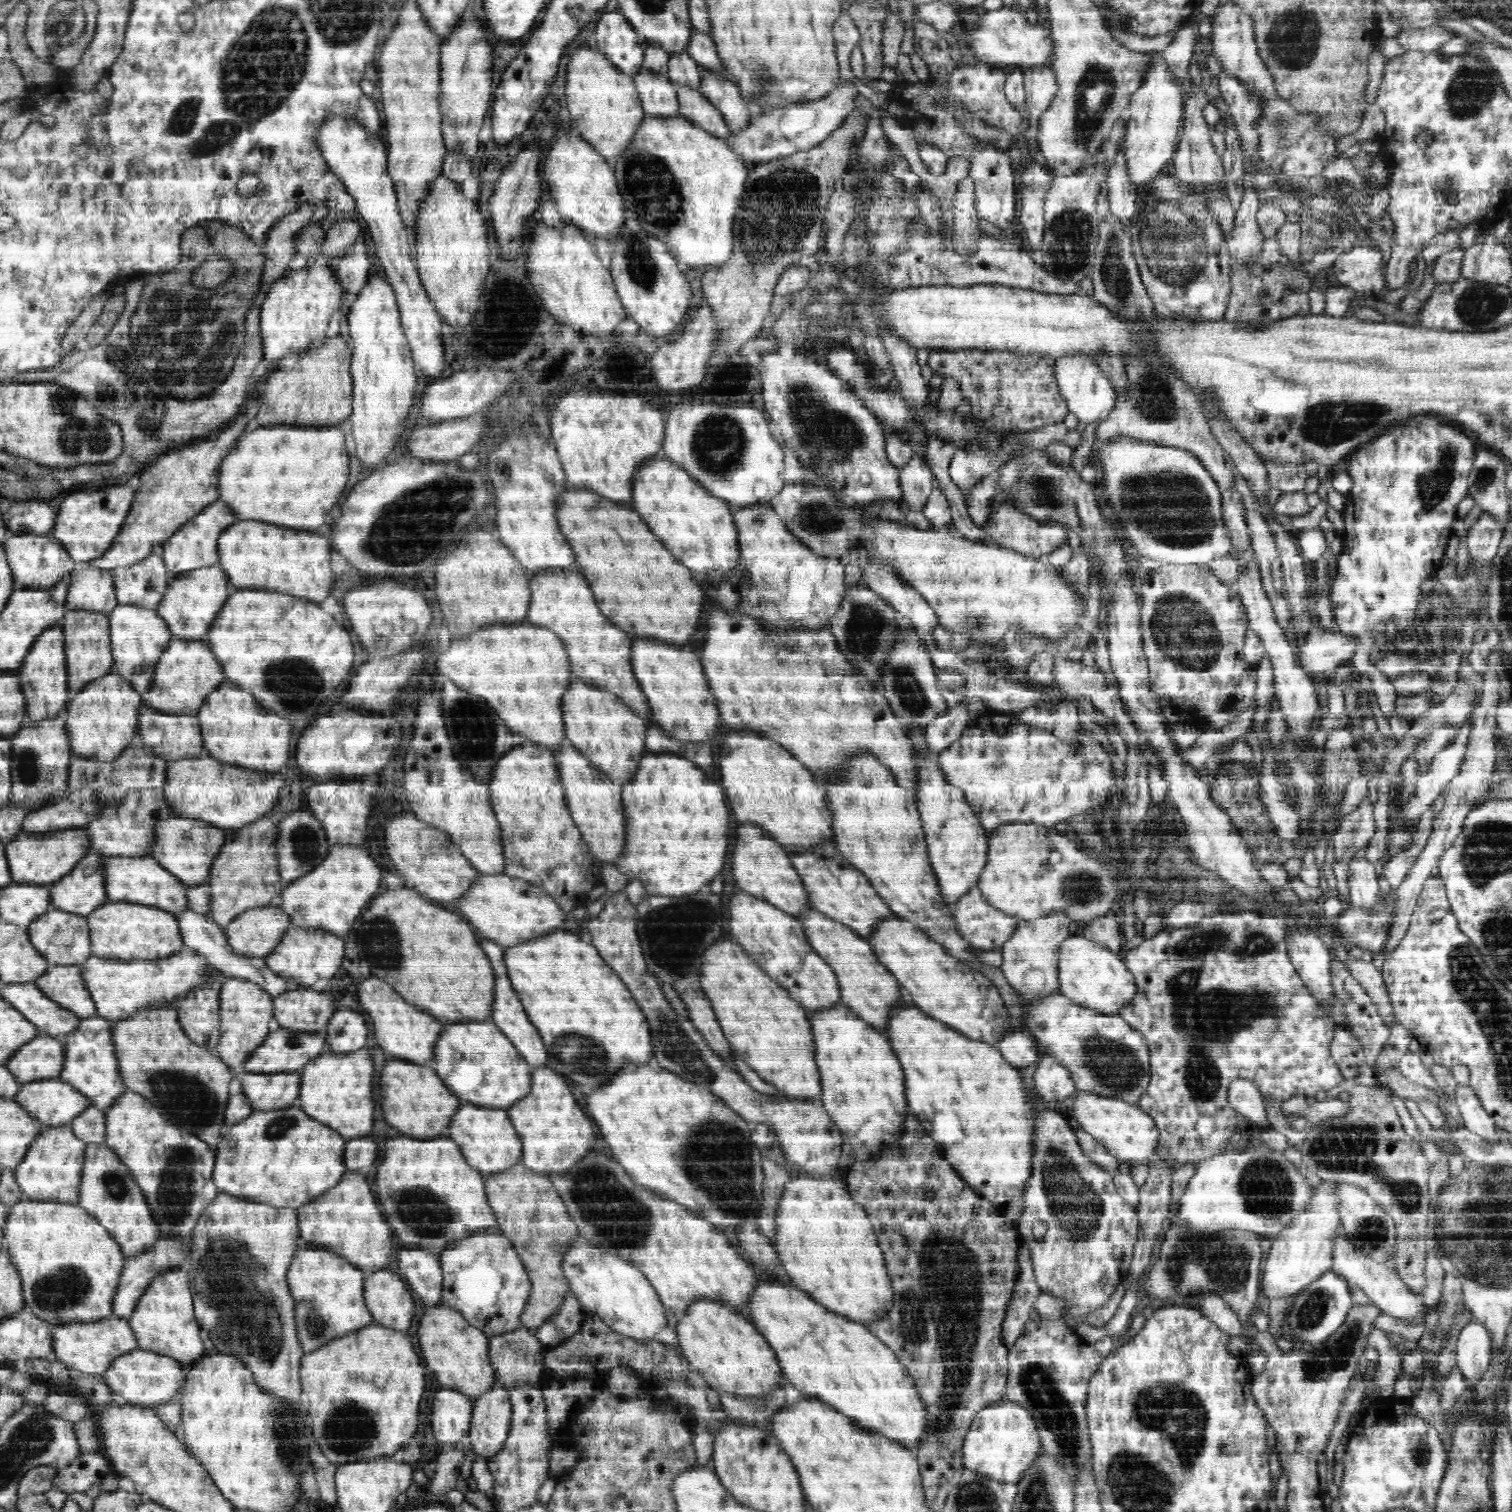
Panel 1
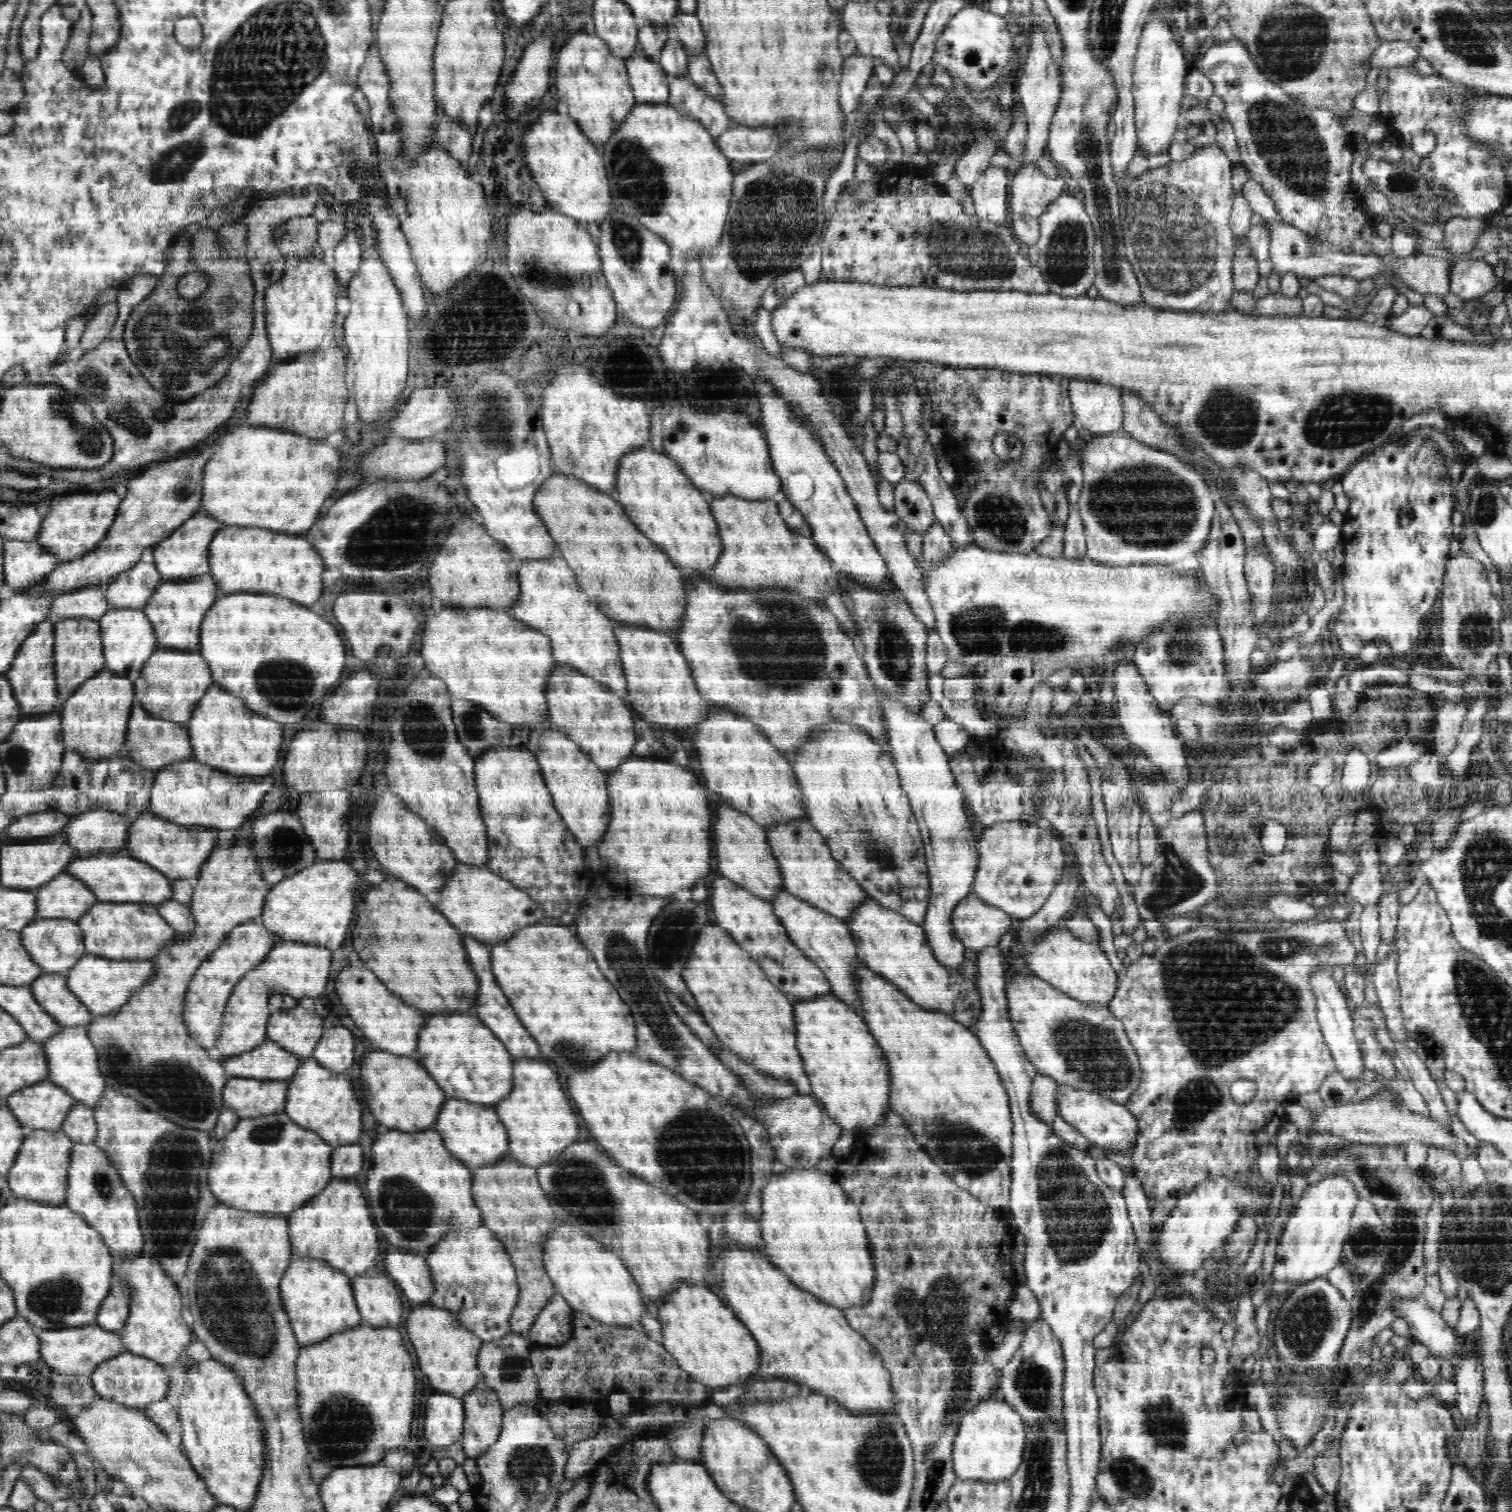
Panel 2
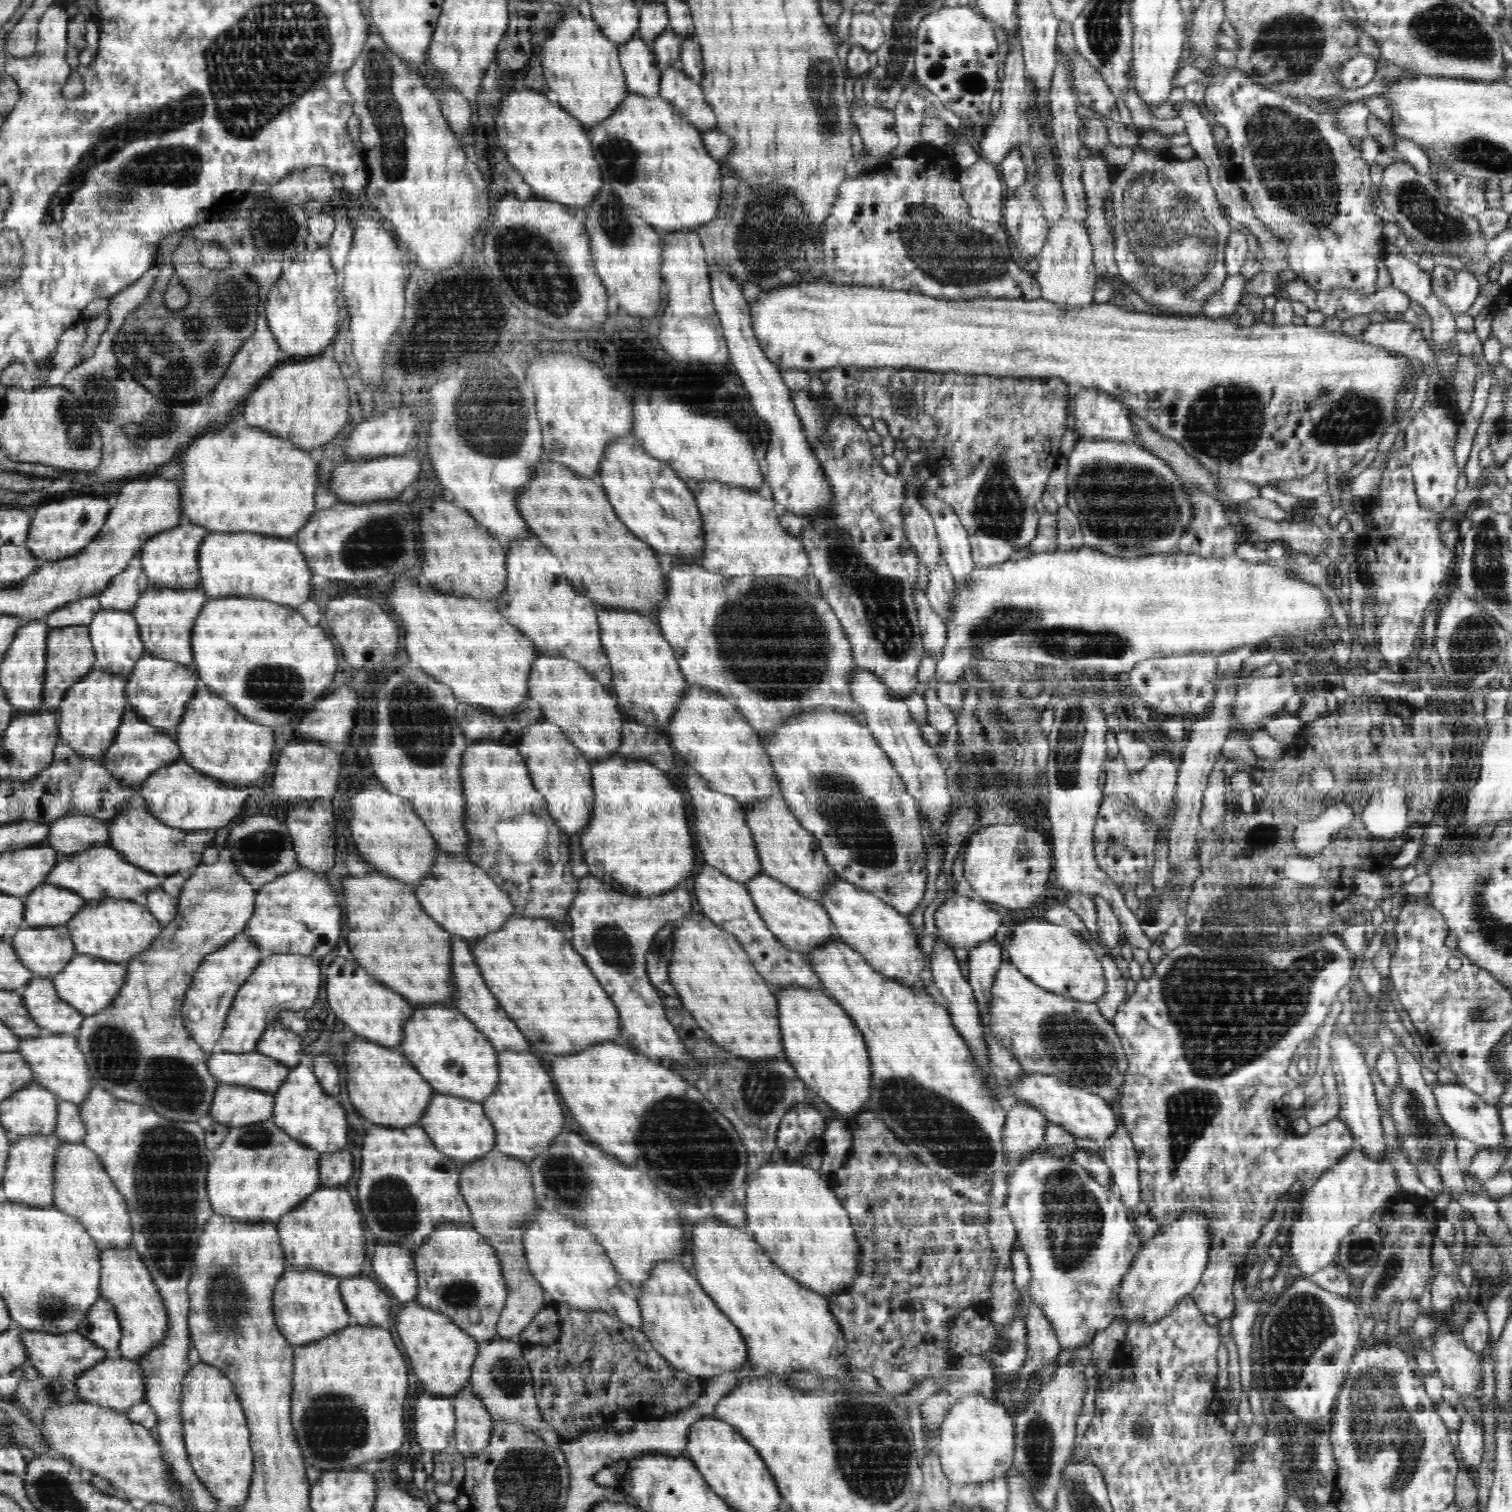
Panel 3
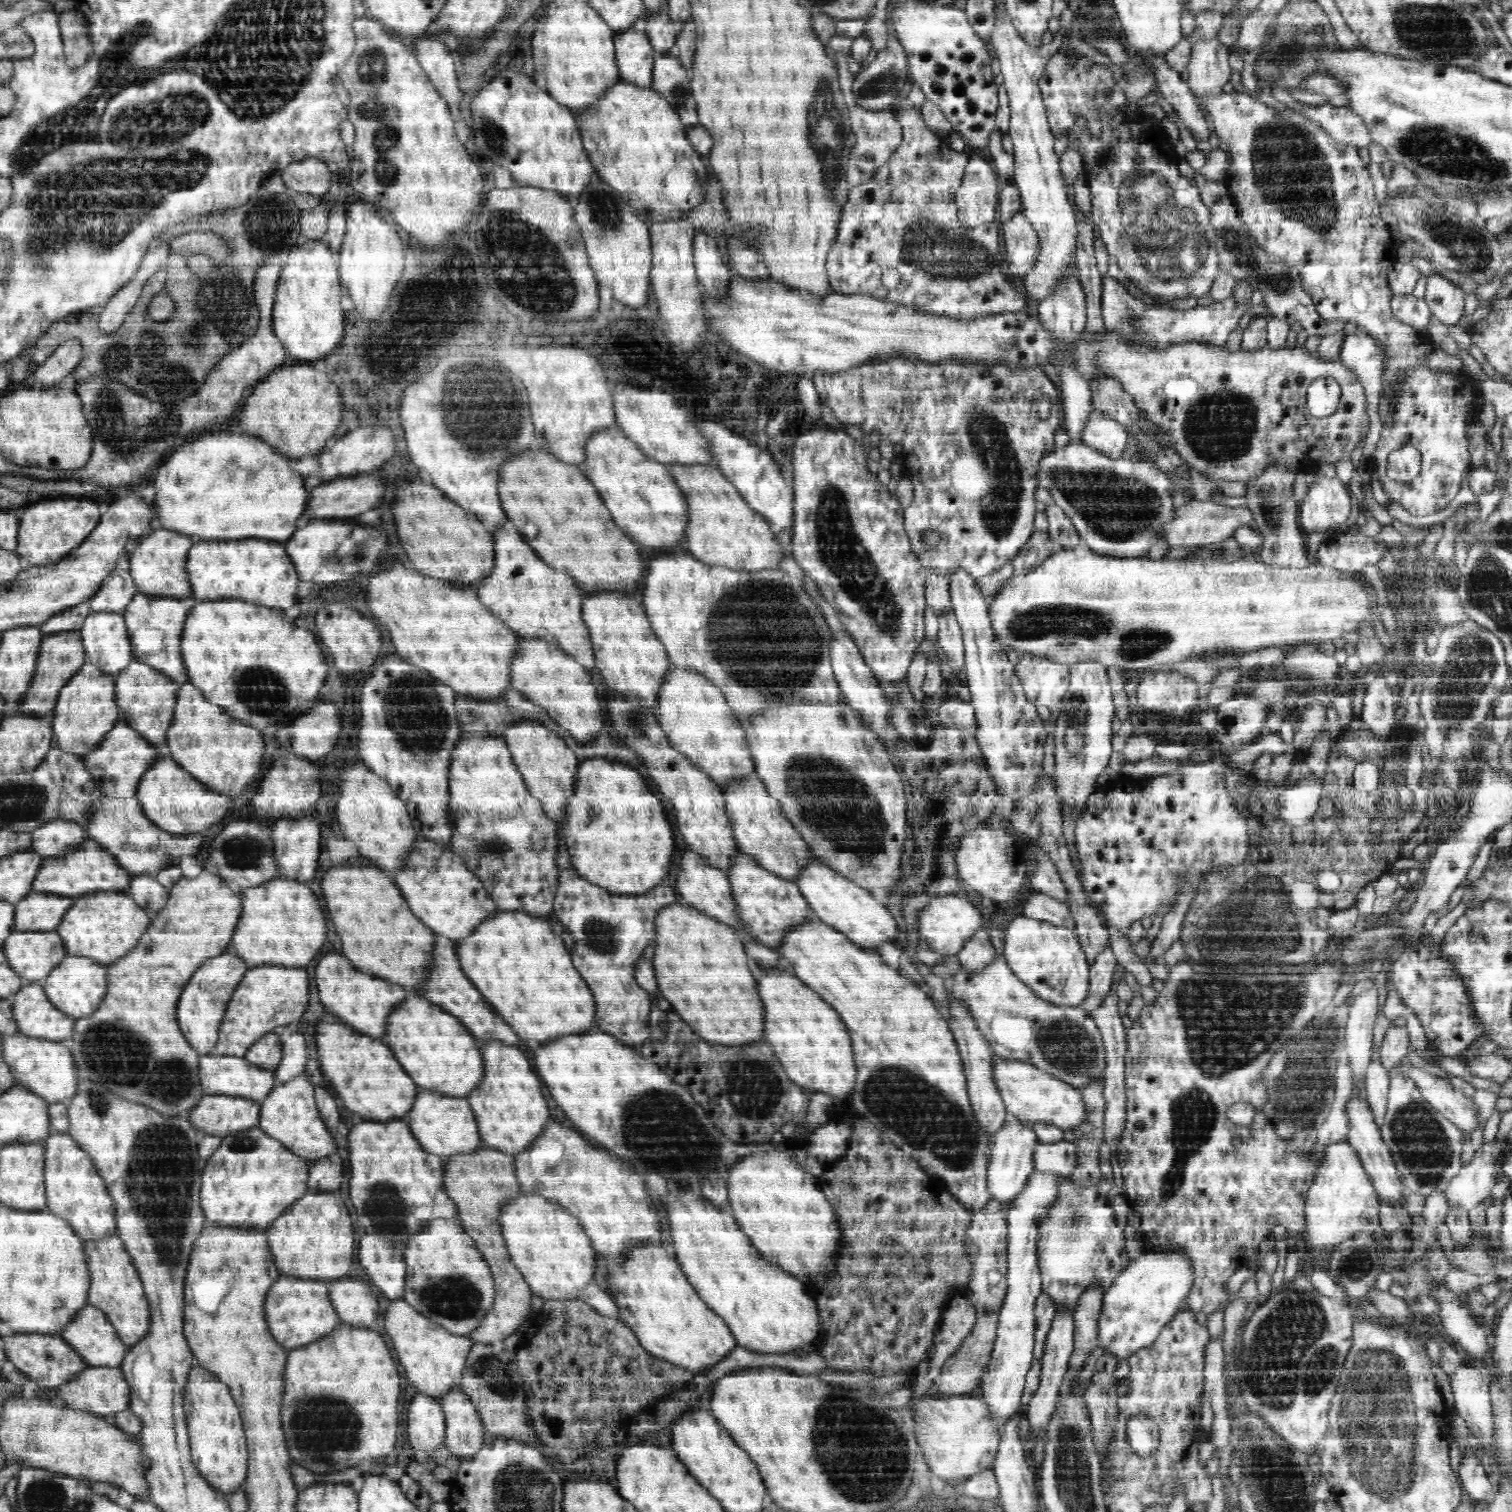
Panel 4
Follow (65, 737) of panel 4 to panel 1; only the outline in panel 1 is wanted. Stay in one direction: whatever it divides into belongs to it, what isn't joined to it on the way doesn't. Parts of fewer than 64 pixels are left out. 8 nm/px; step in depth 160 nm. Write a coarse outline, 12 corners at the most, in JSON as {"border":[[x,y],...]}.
{"border":[[108,673],[69,699],[74,757],[110,762],[138,738],[143,700]]}

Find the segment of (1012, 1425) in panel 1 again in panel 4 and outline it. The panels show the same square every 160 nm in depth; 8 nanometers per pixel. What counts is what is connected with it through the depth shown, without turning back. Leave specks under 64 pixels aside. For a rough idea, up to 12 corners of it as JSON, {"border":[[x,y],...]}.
{"border":[[980,1396],[914,1406],[931,1476],[962,1483],[992,1468],[1002,1428]]}

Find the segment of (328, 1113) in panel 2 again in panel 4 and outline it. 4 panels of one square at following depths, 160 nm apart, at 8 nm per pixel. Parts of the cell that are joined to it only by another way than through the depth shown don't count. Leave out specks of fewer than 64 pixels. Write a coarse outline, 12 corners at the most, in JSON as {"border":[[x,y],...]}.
{"border":[[294,1076],[257,1126],[310,1163],[336,1153],[315,1088]]}

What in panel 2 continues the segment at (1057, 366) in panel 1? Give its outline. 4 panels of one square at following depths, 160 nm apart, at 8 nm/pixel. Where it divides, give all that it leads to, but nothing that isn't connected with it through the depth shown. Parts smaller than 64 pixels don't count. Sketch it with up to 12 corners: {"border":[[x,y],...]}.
{"border":[[1072,377],[1071,407],[1083,433],[1123,424],[1121,389]]}

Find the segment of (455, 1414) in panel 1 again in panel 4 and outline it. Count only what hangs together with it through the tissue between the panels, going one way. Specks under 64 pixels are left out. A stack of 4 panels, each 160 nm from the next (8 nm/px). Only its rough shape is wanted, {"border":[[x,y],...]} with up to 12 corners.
{"border":[[414,1396],[408,1440],[414,1450],[442,1448],[446,1421],[441,1397]]}

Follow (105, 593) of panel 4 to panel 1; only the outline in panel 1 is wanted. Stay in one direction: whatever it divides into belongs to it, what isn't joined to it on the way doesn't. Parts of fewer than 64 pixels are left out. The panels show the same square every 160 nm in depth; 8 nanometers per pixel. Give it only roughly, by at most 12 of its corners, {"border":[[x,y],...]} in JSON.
{"border":[[148,555],[112,570],[118,605],[155,609],[173,575]]}

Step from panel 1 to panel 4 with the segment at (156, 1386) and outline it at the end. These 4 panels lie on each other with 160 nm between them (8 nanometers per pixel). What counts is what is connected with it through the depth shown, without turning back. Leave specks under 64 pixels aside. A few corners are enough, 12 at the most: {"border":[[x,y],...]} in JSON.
{"border":[[120,1365],[86,1367],[57,1387],[70,1408],[111,1418],[129,1408]]}

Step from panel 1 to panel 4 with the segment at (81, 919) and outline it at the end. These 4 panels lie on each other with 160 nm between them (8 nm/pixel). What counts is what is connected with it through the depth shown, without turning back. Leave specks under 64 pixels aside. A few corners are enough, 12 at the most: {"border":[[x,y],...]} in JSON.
{"border":[[14,930],[2,944],[25,983],[67,956],[55,931]]}

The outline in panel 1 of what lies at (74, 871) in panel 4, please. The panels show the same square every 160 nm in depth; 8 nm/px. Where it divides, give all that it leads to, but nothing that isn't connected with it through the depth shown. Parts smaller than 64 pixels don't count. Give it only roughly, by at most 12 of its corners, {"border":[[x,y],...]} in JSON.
{"border":[[153,856],[104,857],[108,900],[188,910],[189,886]]}

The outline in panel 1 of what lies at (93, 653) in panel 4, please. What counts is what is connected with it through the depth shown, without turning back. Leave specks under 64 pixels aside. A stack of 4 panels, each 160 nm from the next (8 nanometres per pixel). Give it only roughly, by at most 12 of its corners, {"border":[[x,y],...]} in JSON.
{"border":[[155,609],[109,613],[112,673],[141,696],[173,639]]}

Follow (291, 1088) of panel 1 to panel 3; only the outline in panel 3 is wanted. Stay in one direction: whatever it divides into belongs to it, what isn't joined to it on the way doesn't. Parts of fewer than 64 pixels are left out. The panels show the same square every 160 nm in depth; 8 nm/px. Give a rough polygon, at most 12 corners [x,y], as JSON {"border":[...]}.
{"border":[[222,1084],[210,1118],[228,1128],[273,1116],[274,1094]]}

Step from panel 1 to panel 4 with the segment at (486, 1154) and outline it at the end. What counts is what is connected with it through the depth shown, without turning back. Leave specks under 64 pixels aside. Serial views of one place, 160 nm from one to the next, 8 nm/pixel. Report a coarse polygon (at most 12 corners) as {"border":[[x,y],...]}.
{"border":[[422,1092],[402,1119],[426,1152],[472,1155],[481,1146],[465,1097]]}

